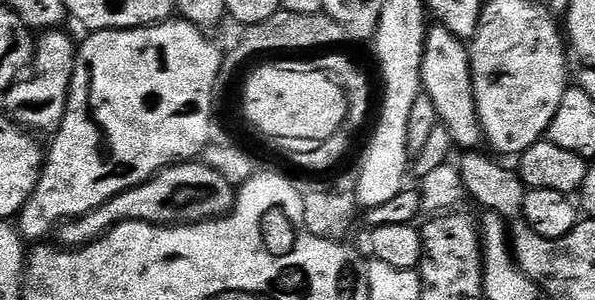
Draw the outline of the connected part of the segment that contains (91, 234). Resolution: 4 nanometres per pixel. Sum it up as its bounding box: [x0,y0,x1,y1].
[55,160,235,248]

